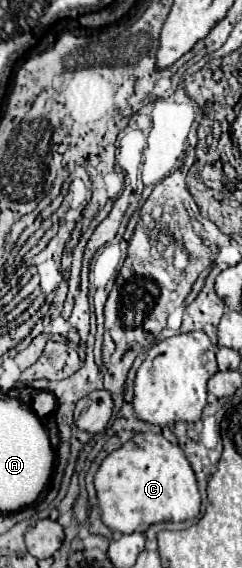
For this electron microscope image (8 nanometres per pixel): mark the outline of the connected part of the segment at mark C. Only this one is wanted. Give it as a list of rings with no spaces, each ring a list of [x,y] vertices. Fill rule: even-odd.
[[[135,434],[121,448],[111,452],[95,474],[95,490],[103,522],[121,534],[135,532],[141,524],[181,522],[199,514],[201,496],[195,472],[179,444],[171,444],[161,434]]]

